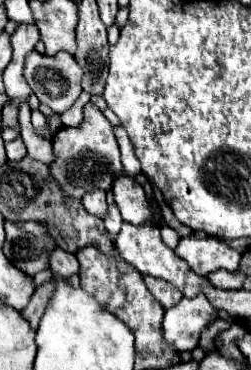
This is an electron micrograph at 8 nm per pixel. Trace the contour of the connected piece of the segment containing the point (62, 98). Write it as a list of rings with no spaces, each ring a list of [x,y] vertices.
[[[31,51],[25,57],[23,77],[29,83],[29,87],[33,89],[33,93],[39,97],[39,101],[45,103],[45,105],[49,105],[55,113],[63,113],[65,109],[69,109],[77,101],[77,97],[81,95],[83,69],[77,65],[77,61],[73,59],[73,55],[67,53],[67,51],[59,51],[53,57],[41,55],[37,51]]]

